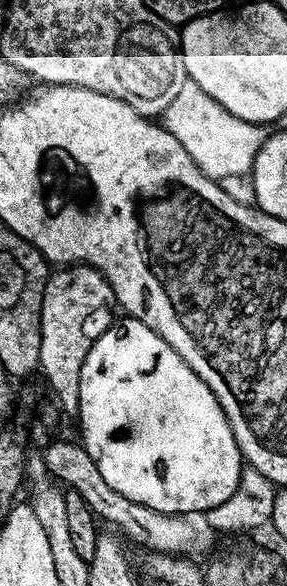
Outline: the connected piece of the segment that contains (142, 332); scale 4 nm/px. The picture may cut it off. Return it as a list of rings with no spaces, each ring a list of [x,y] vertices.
[[[118,319],[110,324],[108,330],[101,333],[100,338],[91,346],[81,367],[79,410],[77,411],[79,421],[81,420],[80,439],[85,445],[87,454],[91,454],[95,466],[99,466],[99,474],[103,474],[103,482],[107,482],[111,490],[123,494],[123,498],[131,498],[131,502],[139,502],[151,510],[170,514],[197,514],[193,512],[204,514],[209,509],[227,502],[227,498],[231,498],[231,494],[235,494],[235,490],[241,485],[243,457],[229,425],[229,419],[225,416],[225,411],[221,408],[215,394],[207,386],[207,382],[203,382],[203,378],[199,378],[199,374],[195,374],[195,370],[191,370],[191,366],[187,366],[187,362],[183,362],[183,358],[179,358],[179,354],[175,354],[175,350],[171,350],[171,346],[167,346],[167,342],[159,338],[159,334],[155,334],[155,330],[148,328],[141,320],[124,319]]]

